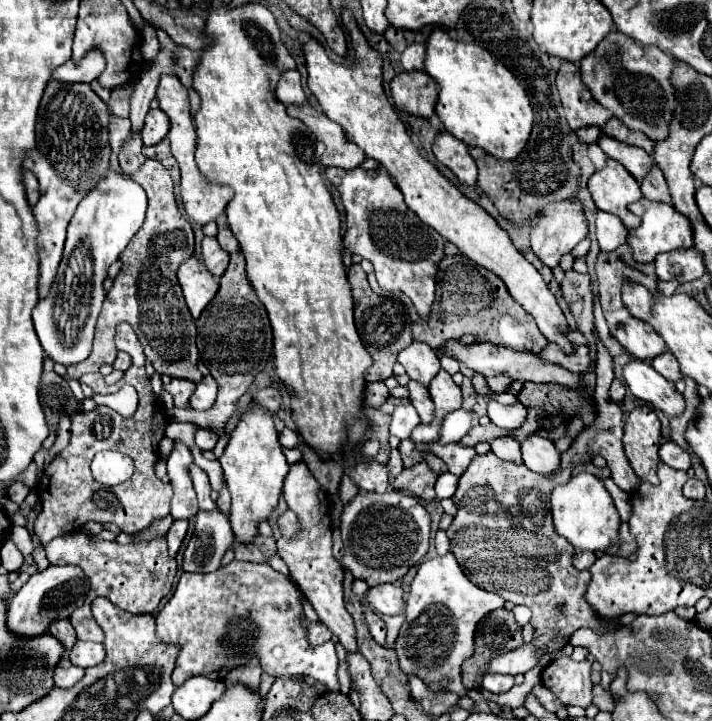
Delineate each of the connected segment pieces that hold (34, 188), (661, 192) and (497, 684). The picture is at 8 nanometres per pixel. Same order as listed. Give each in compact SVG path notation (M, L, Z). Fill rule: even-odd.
M25 171L25 189L27 189L27 201L33 207L39 201L39 181L31 171Z
M657 165L647 175L647 181L641 183L641 191L643 191L643 197L649 199L649 201L661 201L661 203L671 205L669 185L667 185L667 181L665 181L665 177L663 177L663 173Z
M487 675L481 681L481 687L489 693L507 693L513 687L513 677L503 675Z

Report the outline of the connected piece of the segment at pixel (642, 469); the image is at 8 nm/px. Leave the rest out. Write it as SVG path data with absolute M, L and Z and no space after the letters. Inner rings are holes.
M635 407L625 421L625 455L633 467L633 471L649 483L659 483L657 479L657 463L659 463L659 419L649 407Z

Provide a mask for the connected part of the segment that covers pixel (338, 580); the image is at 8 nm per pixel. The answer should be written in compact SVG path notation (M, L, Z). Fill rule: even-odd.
M299 461L299 463L291 465L291 469L289 469L289 473L285 477L283 497L287 501L287 507L293 513L297 513L301 529L299 529L299 533L295 533L289 539L279 537L277 539L277 551L285 559L295 583L301 587L301 591L305 593L309 603L313 605L315 613L319 615L319 621L325 623L333 631L333 635L339 639L339 643L345 649L357 649L353 619L347 613L345 603L343 603L343 577L345 577L345 571L335 561L335 557L331 553L333 541L331 541L331 515L329 515L327 491L317 485L317 481L311 475L311 471L307 469L307 465L303 461Z

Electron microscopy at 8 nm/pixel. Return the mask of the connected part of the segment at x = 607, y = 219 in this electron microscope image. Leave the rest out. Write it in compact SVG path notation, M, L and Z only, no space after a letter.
M597 211L595 213L595 227L597 227L597 241L599 241L601 251L615 251L627 239L625 225L621 223L619 217L615 217L611 213Z

